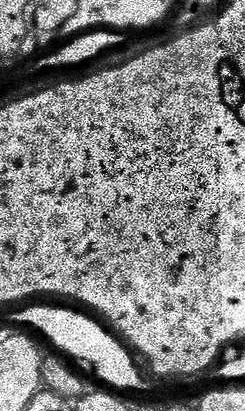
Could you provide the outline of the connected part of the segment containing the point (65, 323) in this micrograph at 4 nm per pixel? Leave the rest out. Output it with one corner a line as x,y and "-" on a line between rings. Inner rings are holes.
24,305
17,310
21,311
17,313
16,319
24,326
21,328
31,329
37,336
45,335
57,347
53,348
57,352
63,353
69,360
75,361
77,364
85,363
104,382
101,384
105,388
115,389
120,393
138,390
140,387
140,371
136,368
135,361
132,360
133,352
99,318
93,317
83,310
80,310
81,312
71,311
68,308
71,306
68,305
60,306
64,307
36,307
31,311
28,308
31,306

